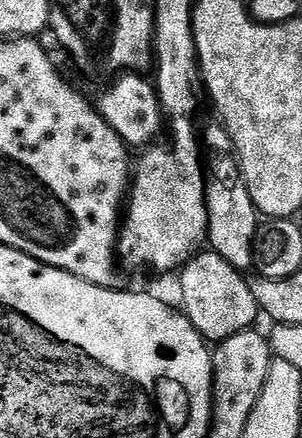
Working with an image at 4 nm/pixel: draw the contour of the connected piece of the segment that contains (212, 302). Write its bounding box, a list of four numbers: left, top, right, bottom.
[179,251,261,343]

